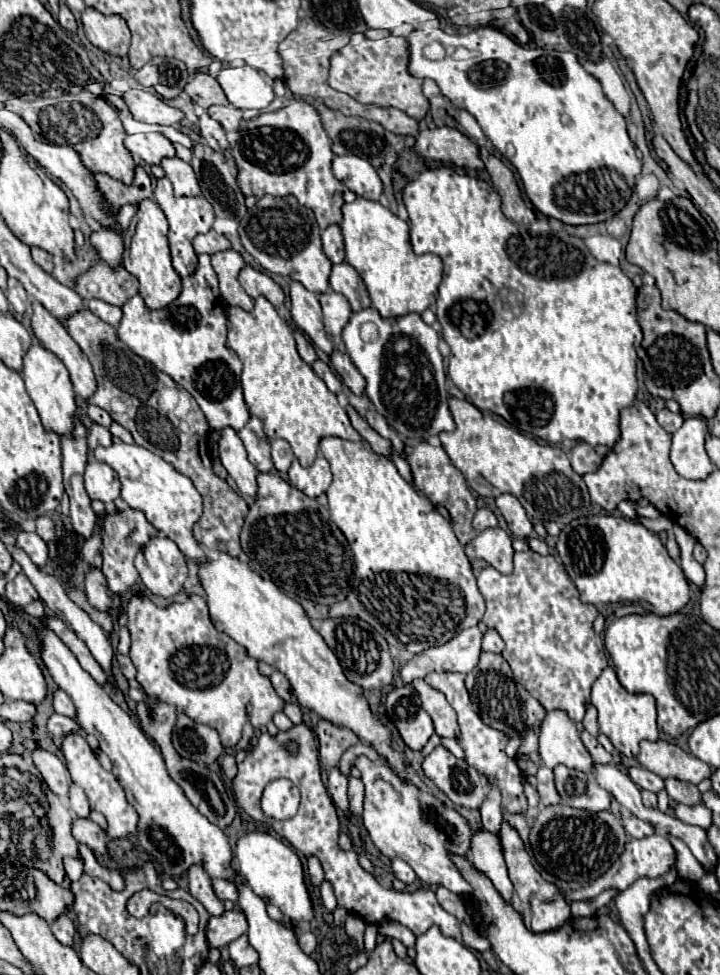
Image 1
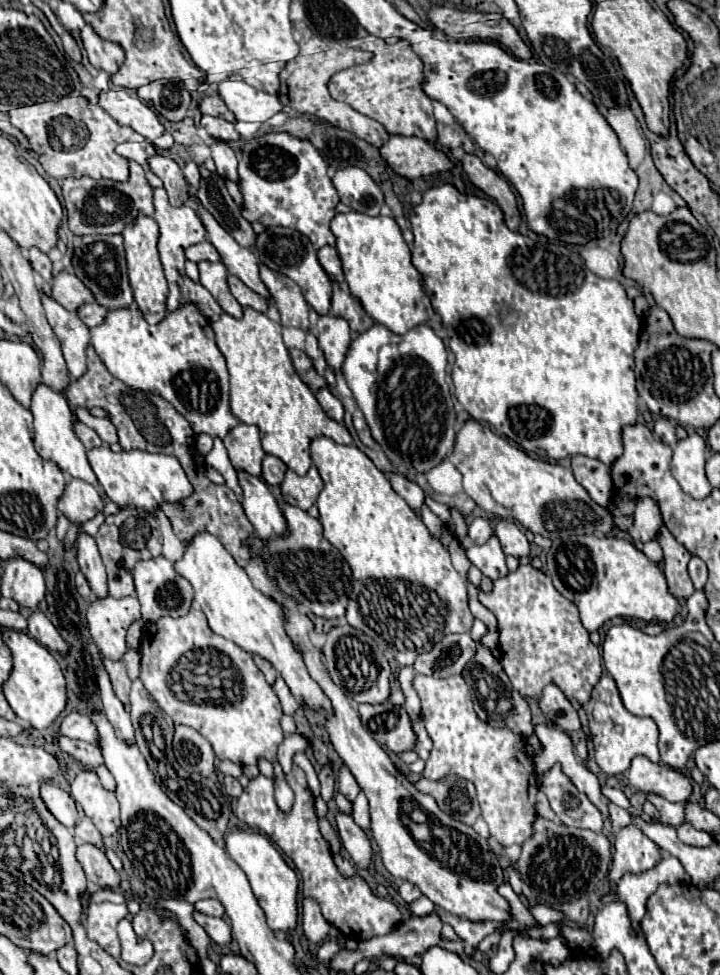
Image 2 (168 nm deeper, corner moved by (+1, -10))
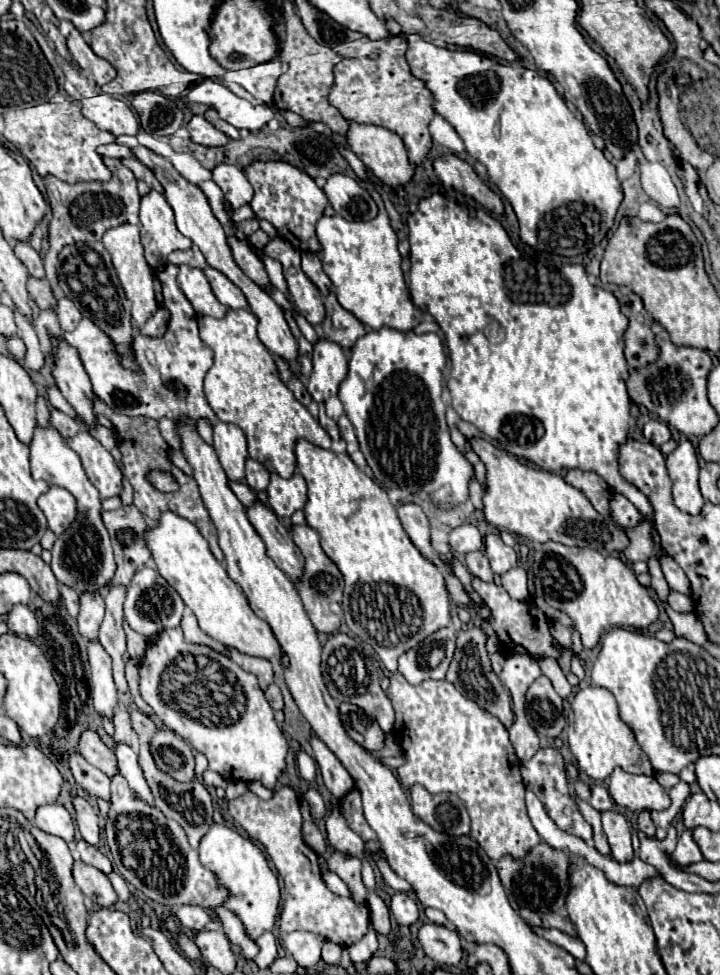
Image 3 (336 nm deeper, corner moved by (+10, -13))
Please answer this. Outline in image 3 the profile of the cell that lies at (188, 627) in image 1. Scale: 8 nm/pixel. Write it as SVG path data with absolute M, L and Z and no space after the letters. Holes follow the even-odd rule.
M168 628L158 634L156 640L150 642L150 646L144 652L144 658L140 662L140 696L144 702L154 710L154 714L178 736L182 736L194 750L204 754L210 762L210 770L218 772L226 780L260 780L264 786L274 788L278 782L278 776L284 770L284 758L288 752L288 742L280 730L280 726L274 722L274 710L264 698L264 692L258 686L256 676L244 672L240 666L236 666L232 660L222 656L220 652L200 646L200 644L188 644L184 640L184 634L178 628ZM176 658L182 658L182 688L176 690L166 680L168 668Z

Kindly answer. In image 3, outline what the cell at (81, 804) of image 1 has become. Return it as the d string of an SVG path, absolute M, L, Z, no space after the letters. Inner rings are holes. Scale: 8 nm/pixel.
M78 838L76 840L76 852L80 854L80 858L86 862L86 864L90 864L90 866L96 866L98 870L102 870L104 874L108 874L110 870L112 870L112 864L110 864L110 860L96 848L96 846L90 846L88 842L84 842L82 838Z

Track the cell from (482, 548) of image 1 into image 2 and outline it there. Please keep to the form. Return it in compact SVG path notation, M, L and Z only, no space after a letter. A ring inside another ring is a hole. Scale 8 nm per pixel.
M493 535L485 545L471 545L467 549L467 557L469 561L481 569L481 573L489 579L499 579L505 577L507 565L505 565L505 555L501 549L501 543L497 541L497 537Z

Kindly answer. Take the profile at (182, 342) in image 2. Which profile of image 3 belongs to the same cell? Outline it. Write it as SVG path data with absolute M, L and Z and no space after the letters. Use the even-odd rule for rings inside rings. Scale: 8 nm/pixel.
M166 264L164 270L154 272L156 299L163 305L161 307L168 309L170 322L164 336L158 338L144 336L140 328L134 326L130 348L138 366L136 370L128 370L120 364L112 338L88 318L82 318L72 332L64 332L64 338L78 348L96 396L100 396L114 412L154 420L170 418L174 422L176 416L184 412L184 416L192 416L194 424L204 418L214 426L216 414L204 396L204 376L212 368L212 348L200 340L195 311L177 284L178 270L176 264Z

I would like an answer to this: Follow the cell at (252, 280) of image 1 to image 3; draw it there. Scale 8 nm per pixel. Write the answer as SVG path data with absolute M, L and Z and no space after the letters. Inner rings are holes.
M204 268L206 278L210 280L210 286L216 294L216 298L226 306L226 308L248 308L248 300L246 296L240 292L238 286L234 286L222 272L214 270L214 268Z

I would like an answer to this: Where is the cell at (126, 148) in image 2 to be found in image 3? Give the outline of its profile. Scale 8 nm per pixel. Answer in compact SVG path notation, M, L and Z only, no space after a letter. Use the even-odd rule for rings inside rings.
M106 144L98 148L98 154L106 156L106 158L132 158L132 150L128 146L120 146L120 144Z

